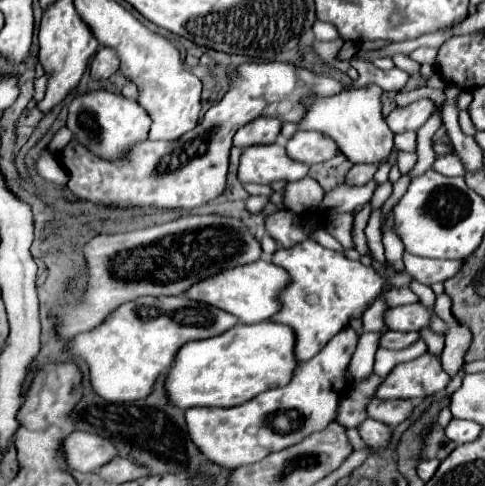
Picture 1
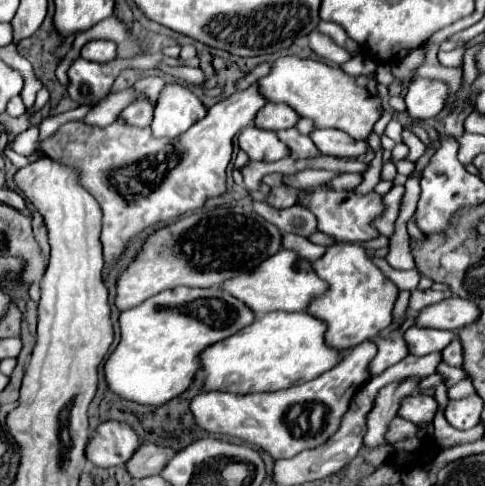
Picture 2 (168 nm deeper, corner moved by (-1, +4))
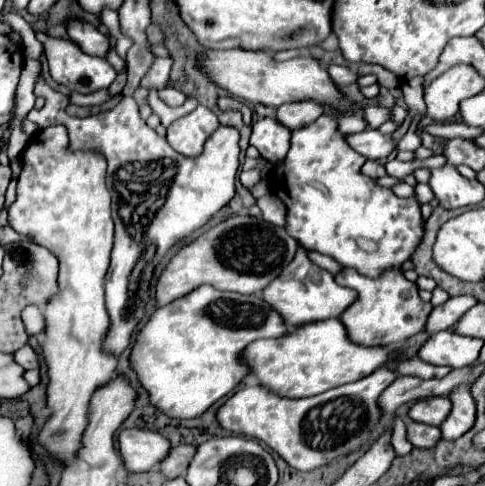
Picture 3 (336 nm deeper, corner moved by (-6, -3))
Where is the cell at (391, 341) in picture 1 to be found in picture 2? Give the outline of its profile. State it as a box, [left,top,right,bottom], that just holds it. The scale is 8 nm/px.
[404,325,456,355]

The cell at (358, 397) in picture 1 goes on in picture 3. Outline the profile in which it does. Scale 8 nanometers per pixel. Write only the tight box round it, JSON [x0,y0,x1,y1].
[399,358,451,378]

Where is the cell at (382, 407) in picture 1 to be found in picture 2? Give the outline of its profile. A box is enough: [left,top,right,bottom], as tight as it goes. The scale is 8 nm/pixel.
[398,395,436,423]

